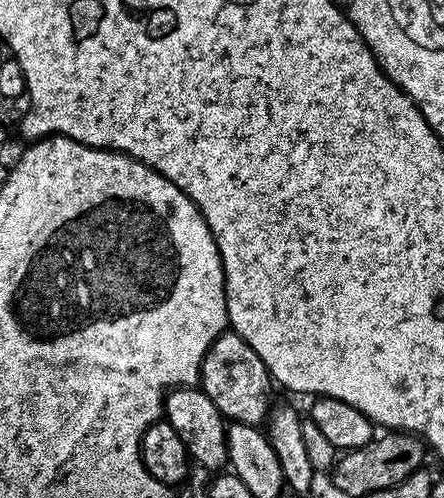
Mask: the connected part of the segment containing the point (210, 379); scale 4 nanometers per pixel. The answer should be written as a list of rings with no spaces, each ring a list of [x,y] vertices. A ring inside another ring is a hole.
[[[231,329],[225,330],[210,345],[202,361],[199,386],[208,394],[210,401],[218,405],[225,420],[245,423],[251,427],[260,427],[267,420],[274,403],[273,384],[262,357],[258,357],[258,353],[254,353],[254,349],[246,345],[244,338]]]

